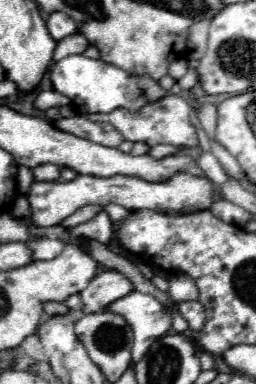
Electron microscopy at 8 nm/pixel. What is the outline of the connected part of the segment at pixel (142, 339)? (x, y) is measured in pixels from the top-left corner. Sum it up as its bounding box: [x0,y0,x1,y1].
[114,290,172,364]

